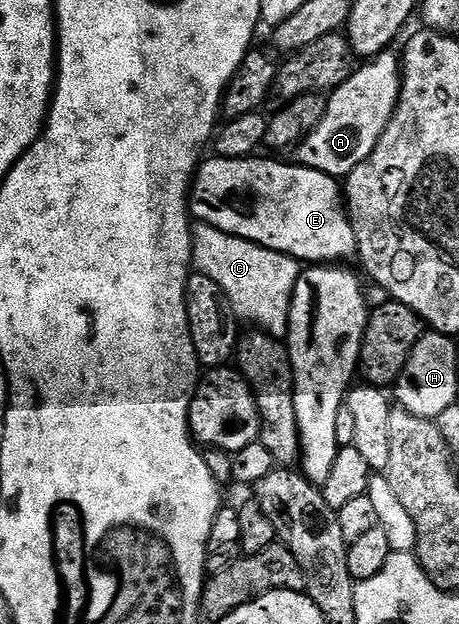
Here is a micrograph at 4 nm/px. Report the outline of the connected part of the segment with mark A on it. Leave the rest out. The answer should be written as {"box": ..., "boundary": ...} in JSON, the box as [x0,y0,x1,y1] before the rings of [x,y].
{"box":[294,52,401,179],"boundary":[[[394,52],[380,53],[360,64],[341,87],[327,97],[327,110],[317,127],[299,142],[294,160],[306,169],[316,169],[336,179],[346,179],[377,147],[395,113],[401,84],[401,61]]]}

